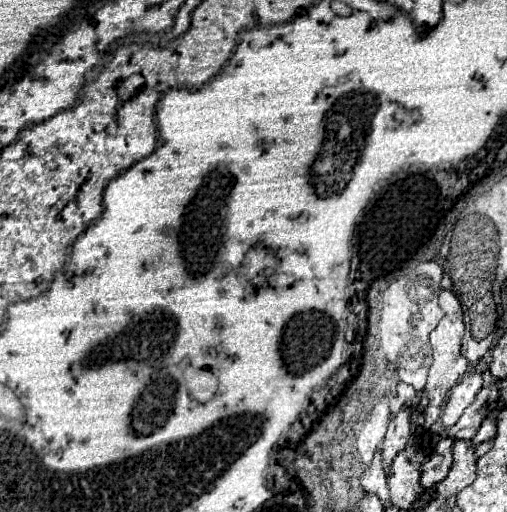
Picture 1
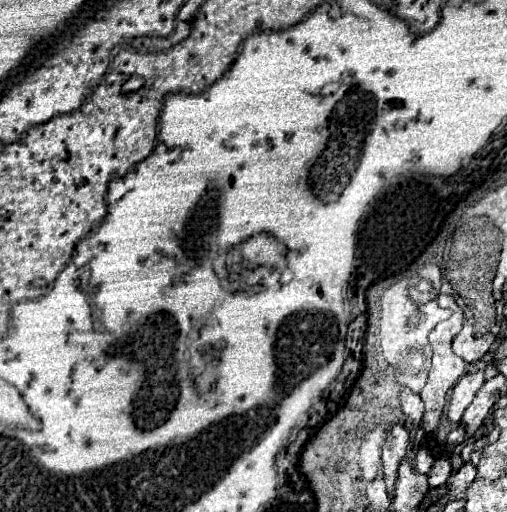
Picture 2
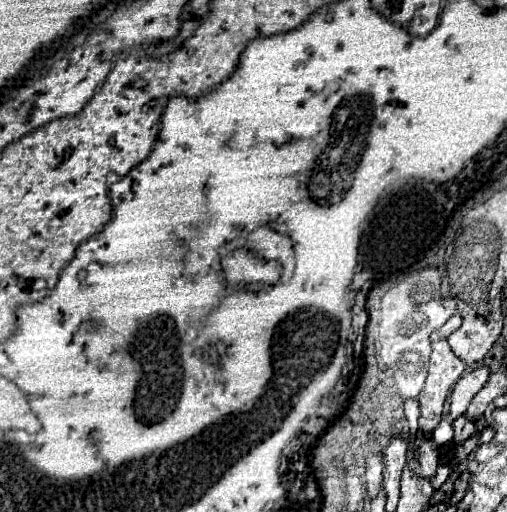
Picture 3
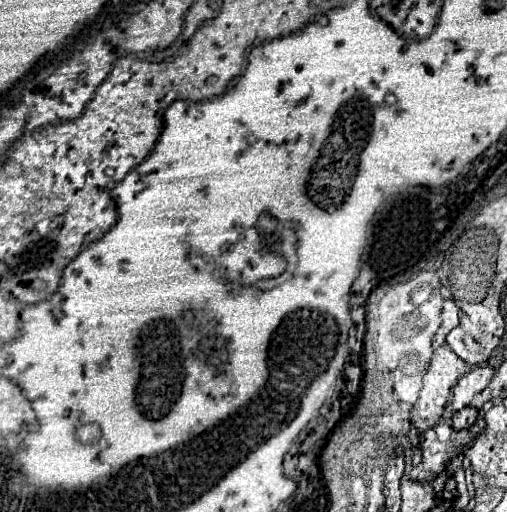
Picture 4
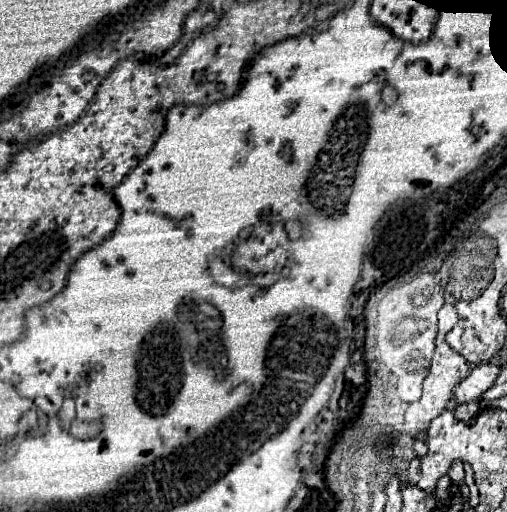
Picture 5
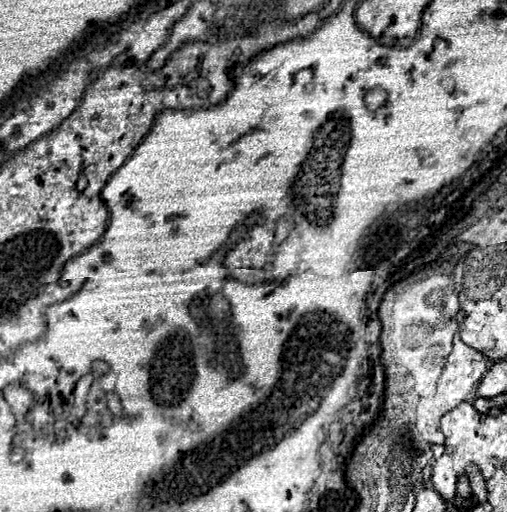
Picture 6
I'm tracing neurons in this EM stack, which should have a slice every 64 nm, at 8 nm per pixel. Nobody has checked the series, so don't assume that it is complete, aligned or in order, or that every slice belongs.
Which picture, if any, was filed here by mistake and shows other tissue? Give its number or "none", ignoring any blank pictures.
none

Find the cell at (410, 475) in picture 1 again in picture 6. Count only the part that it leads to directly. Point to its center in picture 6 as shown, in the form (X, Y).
(430, 505)

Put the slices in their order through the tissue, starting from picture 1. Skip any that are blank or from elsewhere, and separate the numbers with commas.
1, 2, 3, 4, 5, 6

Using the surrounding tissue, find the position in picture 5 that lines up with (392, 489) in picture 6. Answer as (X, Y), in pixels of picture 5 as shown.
(377, 491)

